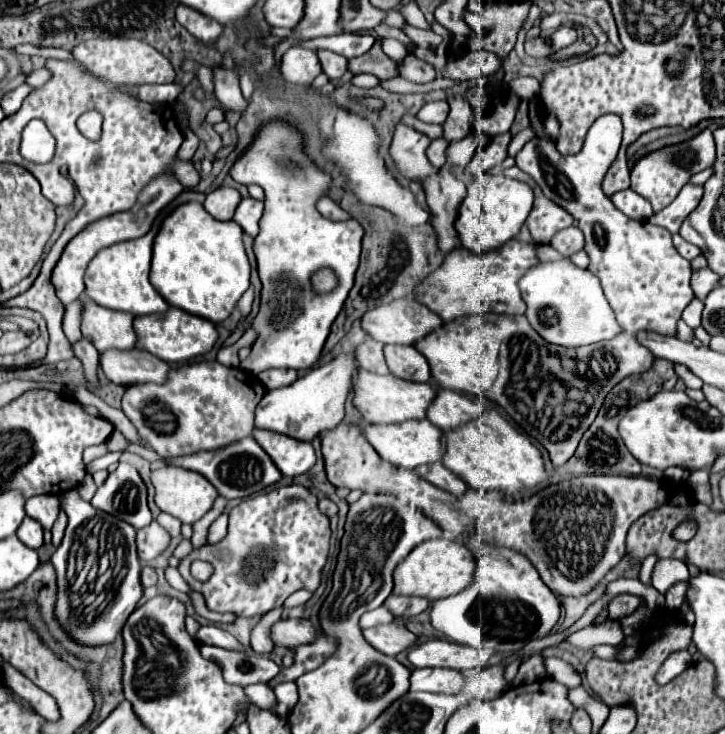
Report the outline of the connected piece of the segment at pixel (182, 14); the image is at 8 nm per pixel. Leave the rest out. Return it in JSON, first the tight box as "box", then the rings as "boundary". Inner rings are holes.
{"box":[176,5,222,43],"boundary":[[[178,5],[176,21],[204,43],[212,43],[222,33],[222,25],[214,25],[214,21],[202,17],[202,13],[194,13],[194,9],[186,9],[184,5]]]}

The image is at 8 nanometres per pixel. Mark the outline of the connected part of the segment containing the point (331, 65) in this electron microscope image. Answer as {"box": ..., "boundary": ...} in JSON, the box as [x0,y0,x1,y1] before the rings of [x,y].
{"box":[318,51,348,81],"boundary":[[[318,51],[322,71],[328,75],[330,81],[342,79],[342,75],[348,71],[348,59],[342,55],[334,55],[332,51]]]}

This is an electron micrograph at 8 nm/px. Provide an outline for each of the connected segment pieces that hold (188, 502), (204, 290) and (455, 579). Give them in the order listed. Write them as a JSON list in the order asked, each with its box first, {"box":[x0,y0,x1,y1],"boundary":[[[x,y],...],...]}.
[{"box":[152,465,218,523],"boundary":[[[166,465],[162,469],[152,471],[152,483],[156,487],[156,497],[154,499],[160,507],[160,511],[166,511],[166,513],[174,515],[182,523],[196,523],[198,519],[202,519],[212,509],[214,499],[218,497],[216,487],[206,477],[202,477],[196,471],[182,469],[182,467]]]},{"box":[150,203,250,323],"boundary":[[[186,203],[176,207],[162,223],[158,237],[154,239],[154,261],[150,271],[150,283],[162,293],[162,297],[182,311],[188,311],[192,315],[204,317],[212,323],[220,323],[228,319],[242,297],[242,293],[250,287],[250,261],[242,243],[242,227],[234,221],[220,223],[218,219],[212,219],[210,213],[200,203]]]},{"box":[394,537,476,601],"boundary":[[[444,537],[430,539],[420,543],[400,565],[394,569],[394,593],[398,595],[414,595],[414,597],[426,597],[428,601],[438,601],[450,595],[460,593],[472,583],[476,569],[476,557],[474,551],[460,543],[450,541]]]}]

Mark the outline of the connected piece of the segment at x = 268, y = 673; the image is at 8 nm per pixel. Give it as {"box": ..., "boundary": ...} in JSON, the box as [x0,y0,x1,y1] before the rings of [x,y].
{"box":[200,645,280,685],"boundary":[[[202,645],[200,653],[204,659],[212,659],[216,661],[222,671],[224,671],[224,679],[228,683],[234,685],[250,685],[250,683],[260,683],[260,681],[270,681],[270,677],[278,675],[280,667],[276,667],[276,663],[268,657],[260,657],[260,655],[246,655],[242,651],[228,651],[228,649],[220,649],[220,647],[208,647]]]}

